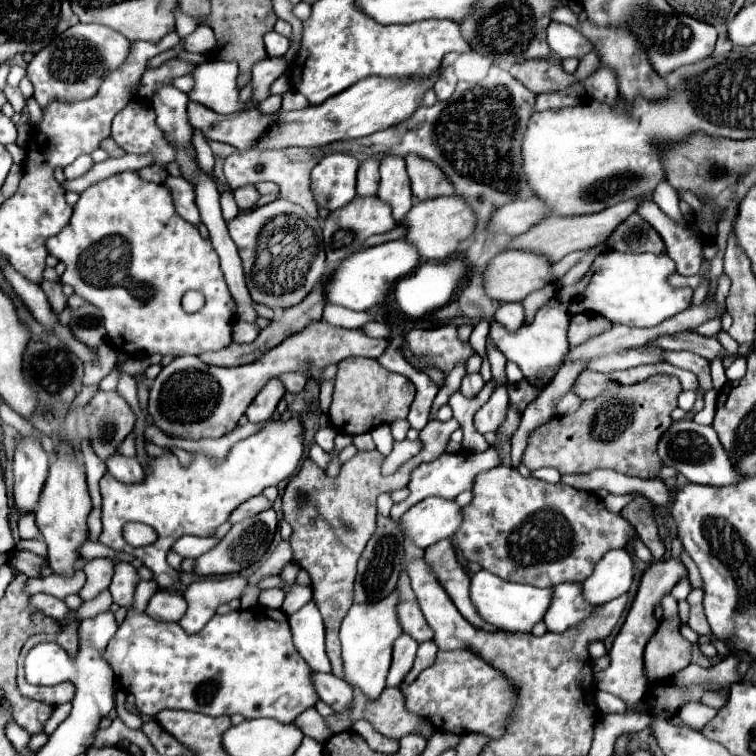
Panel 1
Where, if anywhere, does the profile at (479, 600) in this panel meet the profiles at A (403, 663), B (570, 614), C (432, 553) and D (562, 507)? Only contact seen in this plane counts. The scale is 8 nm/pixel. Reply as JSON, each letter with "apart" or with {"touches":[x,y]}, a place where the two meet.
{"A":"apart","B":{"touches":[549,604]},"C":{"touches":[477,610]},"D":{"touches":[515,581]}}

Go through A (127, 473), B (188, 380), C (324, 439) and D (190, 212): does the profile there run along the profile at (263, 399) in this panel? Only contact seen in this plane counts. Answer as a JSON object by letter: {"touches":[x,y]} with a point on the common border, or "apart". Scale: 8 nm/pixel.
{"A":"apart","B":{"touches":[258,393]},"C":"apart","D":"apart"}

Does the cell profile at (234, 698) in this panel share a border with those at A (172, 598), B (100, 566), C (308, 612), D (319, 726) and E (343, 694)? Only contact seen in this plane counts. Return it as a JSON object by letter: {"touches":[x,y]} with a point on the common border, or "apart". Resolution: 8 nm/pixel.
{"A":{"touches":[159,620]},"B":{"touches":[112,575]},"C":{"touches":[296,647]},"D":{"touches":[303,712]},"E":{"touches":[315,686]}}

